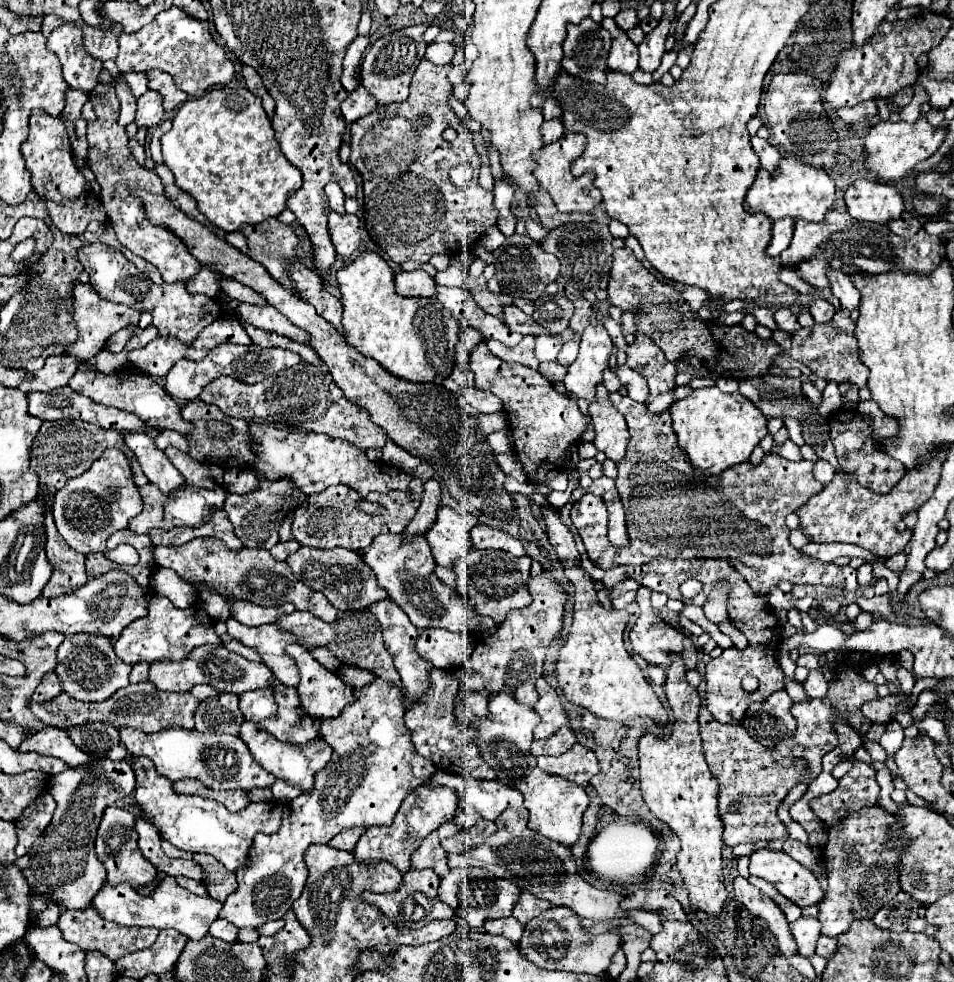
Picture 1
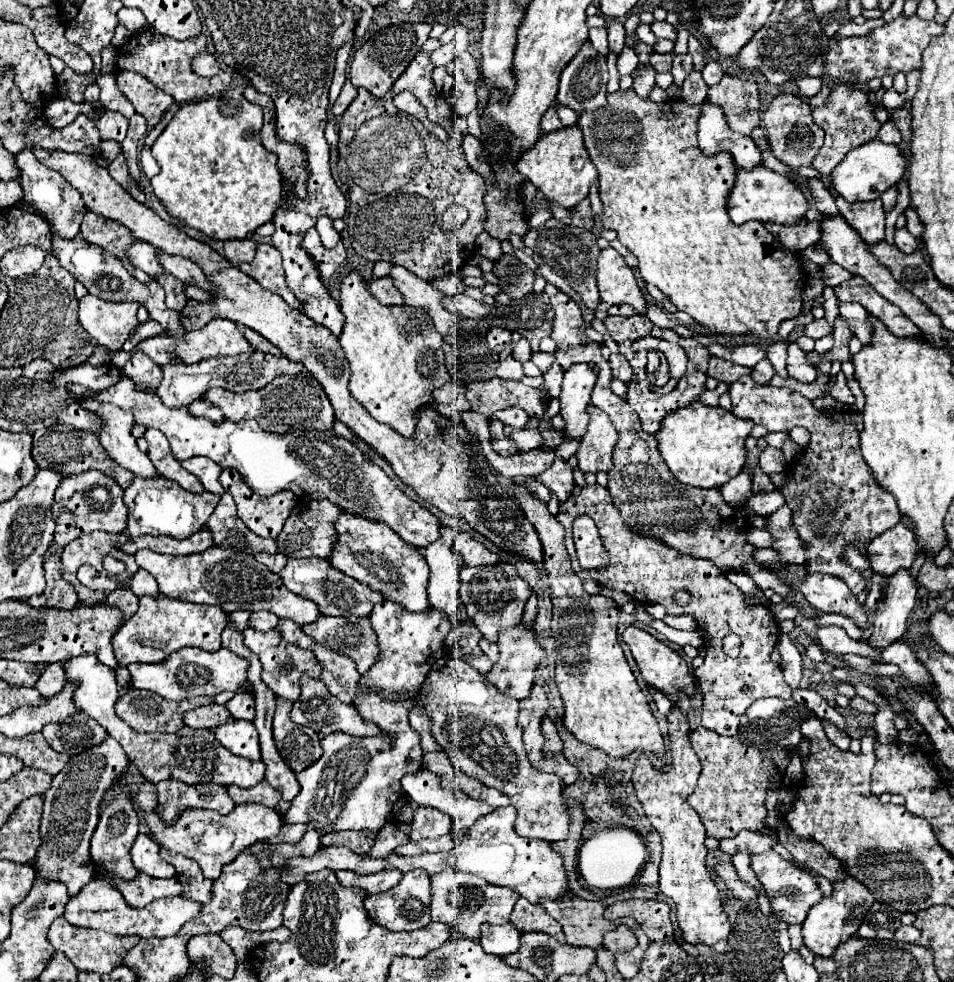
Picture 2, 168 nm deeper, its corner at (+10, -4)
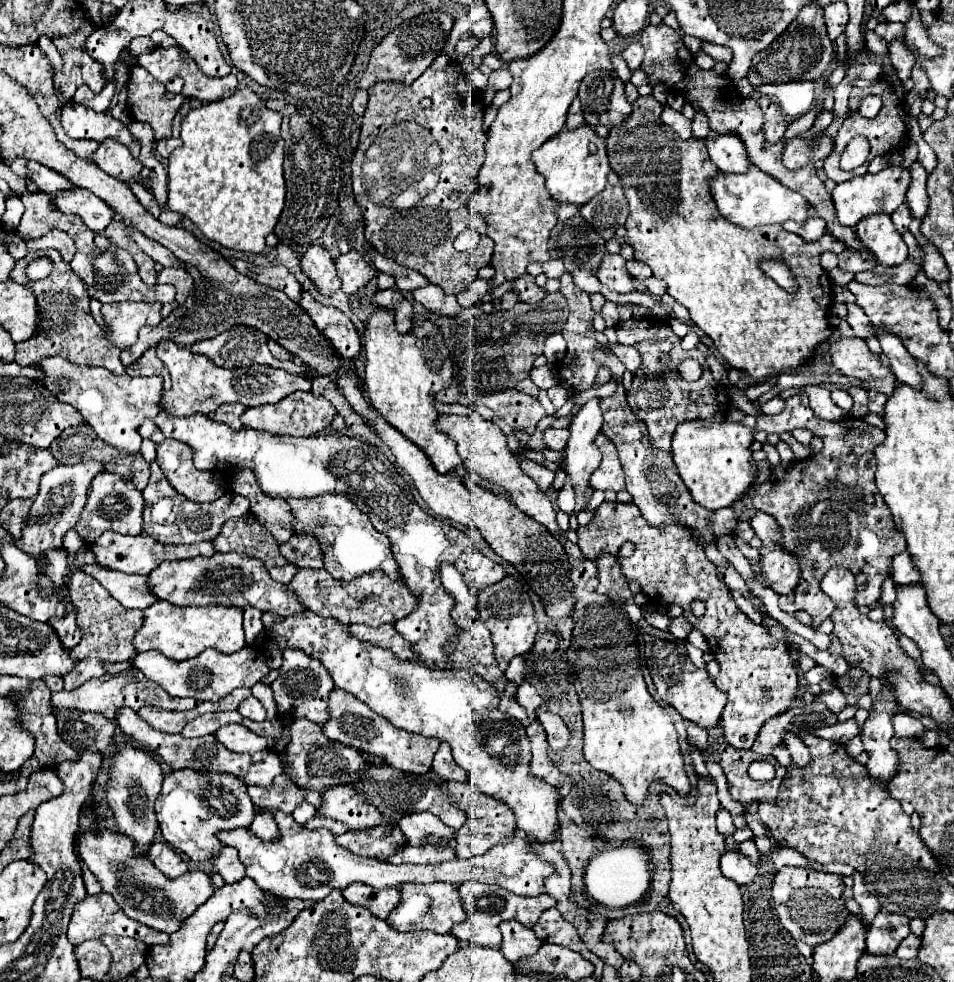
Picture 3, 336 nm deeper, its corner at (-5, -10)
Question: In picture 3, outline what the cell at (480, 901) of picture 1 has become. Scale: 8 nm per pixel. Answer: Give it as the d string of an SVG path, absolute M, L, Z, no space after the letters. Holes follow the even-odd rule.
M464 882L458 886L458 892L460 892L462 906L464 906L464 912L468 918L460 924L454 924L450 934L456 936L460 942L472 942L472 944L492 946L492 948L500 946L498 924L502 920L516 920L522 926L532 928L544 910L556 906L556 900L548 894L540 894L536 898L524 898L524 896L516 896L516 894L512 894L500 886L488 886L482 882Z

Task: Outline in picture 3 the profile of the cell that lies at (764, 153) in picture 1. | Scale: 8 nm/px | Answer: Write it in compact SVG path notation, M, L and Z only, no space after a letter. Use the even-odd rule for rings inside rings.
M710 132L706 136L706 148L720 172L748 172L752 166L744 142L736 134Z

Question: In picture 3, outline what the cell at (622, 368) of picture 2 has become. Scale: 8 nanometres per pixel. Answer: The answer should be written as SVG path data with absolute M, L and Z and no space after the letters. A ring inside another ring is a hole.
M608 344L612 348L612 352L624 362L624 366L630 370L630 372L636 372L640 368L640 354L636 348L632 346L622 346L622 344Z

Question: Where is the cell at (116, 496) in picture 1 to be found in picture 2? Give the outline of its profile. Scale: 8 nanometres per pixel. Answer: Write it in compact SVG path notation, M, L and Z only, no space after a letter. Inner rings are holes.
M87 470L63 478L55 492L55 502L51 510L57 518L57 530L55 530L57 546L65 546L85 532L103 530L109 534L121 534L127 528L127 506L123 502L123 488L113 478L97 470Z

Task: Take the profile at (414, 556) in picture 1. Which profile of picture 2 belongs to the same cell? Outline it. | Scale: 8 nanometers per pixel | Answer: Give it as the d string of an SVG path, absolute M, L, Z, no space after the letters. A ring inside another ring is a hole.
M341 512L333 528L337 530L337 544L327 558L333 568L383 592L387 600L403 604L409 612L425 612L431 608L425 592L429 568L417 548L403 544L403 540L385 524L375 524L349 512Z

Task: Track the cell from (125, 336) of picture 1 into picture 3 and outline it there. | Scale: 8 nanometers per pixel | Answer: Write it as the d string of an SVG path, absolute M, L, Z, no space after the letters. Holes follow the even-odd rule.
M48 248L48 250L28 252L24 258L16 260L16 266L10 272L10 278L18 284L26 284L32 288L32 292L38 300L38 322L40 322L38 324L40 330L30 340L16 344L16 358L14 358L16 364L38 366L44 358L62 356L70 364L76 364L76 366L102 366L114 374L126 374L126 366L120 360L120 350L116 350L116 346L112 346L104 338L102 328L96 324L96 320L90 314L90 296L86 290L86 282L72 272L70 264L64 262L64 258L58 250ZM38 254L50 256L54 262L54 270L44 280L32 282L26 278L24 268L32 258L38 258Z

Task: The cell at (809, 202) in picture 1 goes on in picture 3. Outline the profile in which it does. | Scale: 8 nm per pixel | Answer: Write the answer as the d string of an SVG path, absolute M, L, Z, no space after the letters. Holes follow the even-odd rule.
M752 168L746 174L716 174L712 180L712 196L716 206L724 218L742 226L742 228L756 228L764 224L782 224L786 220L804 222L808 218L808 202L802 194L788 190L776 178L764 174L760 168Z

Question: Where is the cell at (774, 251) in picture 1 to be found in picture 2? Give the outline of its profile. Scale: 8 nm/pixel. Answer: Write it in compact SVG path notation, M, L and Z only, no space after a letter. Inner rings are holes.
M807 218L801 220L801 224L793 224L789 228L769 224L769 230L775 232L775 236L779 238L779 242L787 252L805 250L821 238L821 234L817 232L817 222L807 222Z

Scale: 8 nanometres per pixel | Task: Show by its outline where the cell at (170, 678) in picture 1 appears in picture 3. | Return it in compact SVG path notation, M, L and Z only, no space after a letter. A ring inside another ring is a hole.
M242 648L236 654L220 654L218 650L204 650L202 654L198 654L192 660L184 660L184 662L172 662L168 658L164 658L164 654L152 650L152 652L144 652L138 654L132 662L138 670L142 670L142 674L160 684L168 694L172 696L180 696L180 698L196 698L196 700L210 700L210 702L218 702L224 696L228 696L234 688L252 688L256 682L260 682L270 668L266 666L266 656L264 652L256 650L256 648Z

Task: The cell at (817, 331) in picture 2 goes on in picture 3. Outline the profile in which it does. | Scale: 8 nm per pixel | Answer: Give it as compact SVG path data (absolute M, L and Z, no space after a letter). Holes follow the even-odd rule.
M840 338L838 342L830 344L828 352L832 364L842 374L858 378L866 382L872 390L882 392L886 396L892 392L896 376L890 372L890 368L884 368L880 364L878 356L868 350L862 338Z

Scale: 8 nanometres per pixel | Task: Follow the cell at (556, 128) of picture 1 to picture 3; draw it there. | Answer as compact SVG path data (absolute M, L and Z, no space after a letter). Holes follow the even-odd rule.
M578 98L572 102L570 110L568 110L568 118L566 118L566 130L574 130L574 128L580 128L584 126L584 116L582 116L582 108L580 108L580 102Z

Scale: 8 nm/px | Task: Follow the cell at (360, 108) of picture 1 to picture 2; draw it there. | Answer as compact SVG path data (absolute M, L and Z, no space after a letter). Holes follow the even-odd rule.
M347 80L347 82L343 84L343 90L341 90L341 94L339 94L335 106L333 106L333 112L335 112L337 118L347 110L347 106L355 100L355 96L357 96L357 88Z

